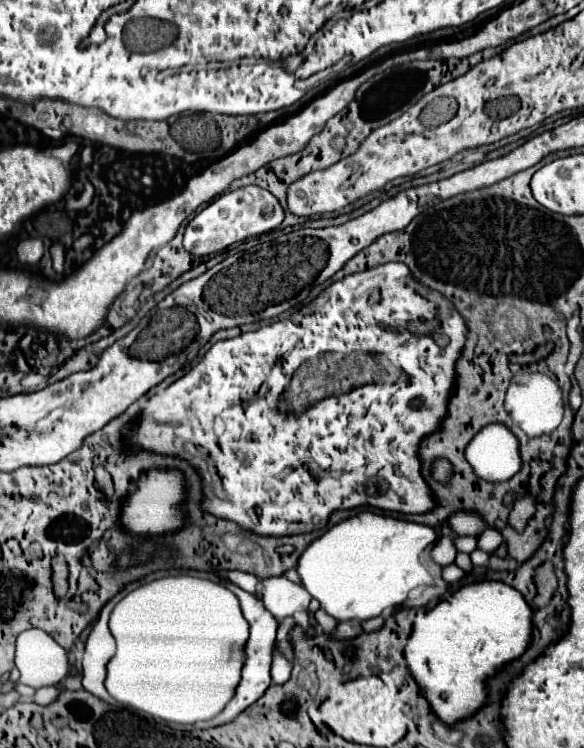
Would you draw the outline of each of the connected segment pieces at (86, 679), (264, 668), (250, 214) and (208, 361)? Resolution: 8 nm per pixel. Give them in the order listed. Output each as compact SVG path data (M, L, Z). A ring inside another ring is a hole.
M119 592L115 598L111 598L103 610L99 612L97 624L91 628L91 634L87 638L85 644L85 656L83 656L83 688L91 694L95 694L97 698L105 700L107 704L117 704L109 692L105 690L103 682L105 682L105 666L109 662L109 658L115 654L115 640L107 628L107 620L109 614L113 610L113 606L121 600L123 592Z
M225 582L227 588L239 598L241 602L241 610L243 610L243 616L247 618L249 622L249 644L247 644L247 660L245 660L245 666L243 666L243 676L241 676L241 682L235 690L235 696L231 698L231 702L225 706L225 710L211 718L209 722L197 722L193 728L213 728L213 726L221 726L221 724L227 724L231 720L235 720L249 704L253 704L255 700L259 700L263 696L263 692L269 688L271 684L271 650L273 650L273 642L275 642L275 632L277 632L277 620L273 618L273 614L263 606L263 600L257 598L255 594L249 594L245 590L241 590L239 586L231 584L231 582Z
M245 186L241 190L221 194L203 210L199 210L197 216L185 228L183 246L195 256L211 256L249 236L259 236L275 230L283 222L283 216L283 208L273 194L259 186Z
M383 264L383 266L377 266L377 268L371 268L371 270L365 270L365 272L359 272L359 274L351 274L351 276L345 276L337 282L333 282L325 292L321 292L319 298L315 298L311 304L303 306L299 312L295 312L291 318L287 320L279 320L275 324L269 324L269 326L263 326L259 330L253 330L253 332L247 332L247 334L241 334L241 336L235 336L235 338L229 338L229 340L223 340L223 342L217 342L211 346L211 350L203 356L203 360L199 364L195 364L183 378L175 380L169 388L157 392L143 408L143 414L141 418L135 422L135 426L131 428L131 432L127 432L127 438L137 444L137 446L143 446L143 448L149 448L149 450L155 450L155 452L161 452L161 454L175 454L179 458L185 458L189 460L195 468L199 468L201 476L203 476L203 482L205 482L205 500L203 500L203 510L219 516L219 518L227 518L227 520L233 520L237 522L241 528L247 528L255 534L263 534L263 536L287 536L287 534L303 534L303 532L313 532L313 530L319 530L327 524L327 518L333 510L339 510L339 508L357 508L361 504L371 504L371 506L377 506L381 510L389 510L389 512L401 512L401 514L421 514L421 512L429 512L433 510L433 498L431 498L431 492L421 476L421 464L419 464L419 458L417 458L417 448L419 448L419 442L423 436L431 434L437 426L439 426L439 418L443 418L443 410L447 410L447 398L449 398L449 392L453 388L453 382L455 382L455 360L459 358L457 354L461 352L463 344L465 344L465 326L463 326L463 318L461 314L453 308L453 304L449 300L445 300L441 294L437 292L431 292L429 288L423 288L419 282L415 282L415 278L409 274L409 268L405 264ZM379 288L381 292L381 300L371 304L369 298L371 298L371 292ZM433 334L443 334L445 336L445 344L435 344L433 340ZM355 350L363 350L363 352L377 352L377 354L383 354L389 362L393 362L399 370L405 372L405 380L397 380L397 382L385 382L385 380L377 380L377 382L371 382L371 384L365 384L361 386L359 390L351 390L351 392L345 392L345 394L339 394L339 396L329 396L329 398L323 398L323 402L317 402L313 406L309 406L301 416L297 418L289 418L283 408L281 408L281 394L285 390L285 386L289 384L289 378L291 374L297 370L297 366L301 366L303 360L309 360L317 354L323 354L323 352L355 352Z

